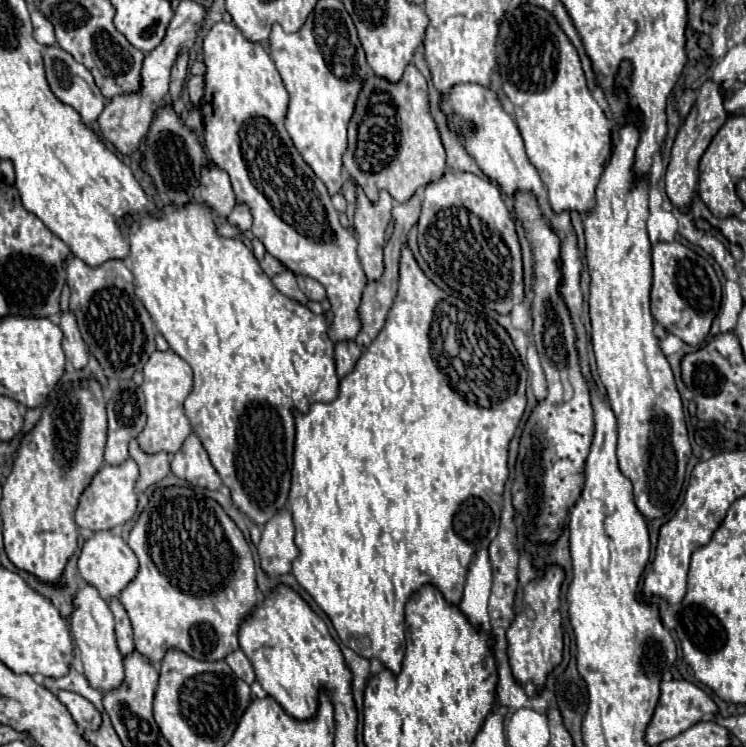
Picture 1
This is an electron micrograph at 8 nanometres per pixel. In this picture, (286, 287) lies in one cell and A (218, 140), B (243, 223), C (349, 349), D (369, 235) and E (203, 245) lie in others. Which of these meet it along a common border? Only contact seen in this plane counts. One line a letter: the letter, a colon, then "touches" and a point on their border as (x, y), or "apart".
A: touches (291, 271)
B: apart
C: apart
D: apart
E: touches (287, 295)

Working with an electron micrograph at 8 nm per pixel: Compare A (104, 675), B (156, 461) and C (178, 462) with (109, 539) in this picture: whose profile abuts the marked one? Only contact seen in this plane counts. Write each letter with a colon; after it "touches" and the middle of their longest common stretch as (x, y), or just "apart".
A: touches (97, 591)
B: apart
C: apart

